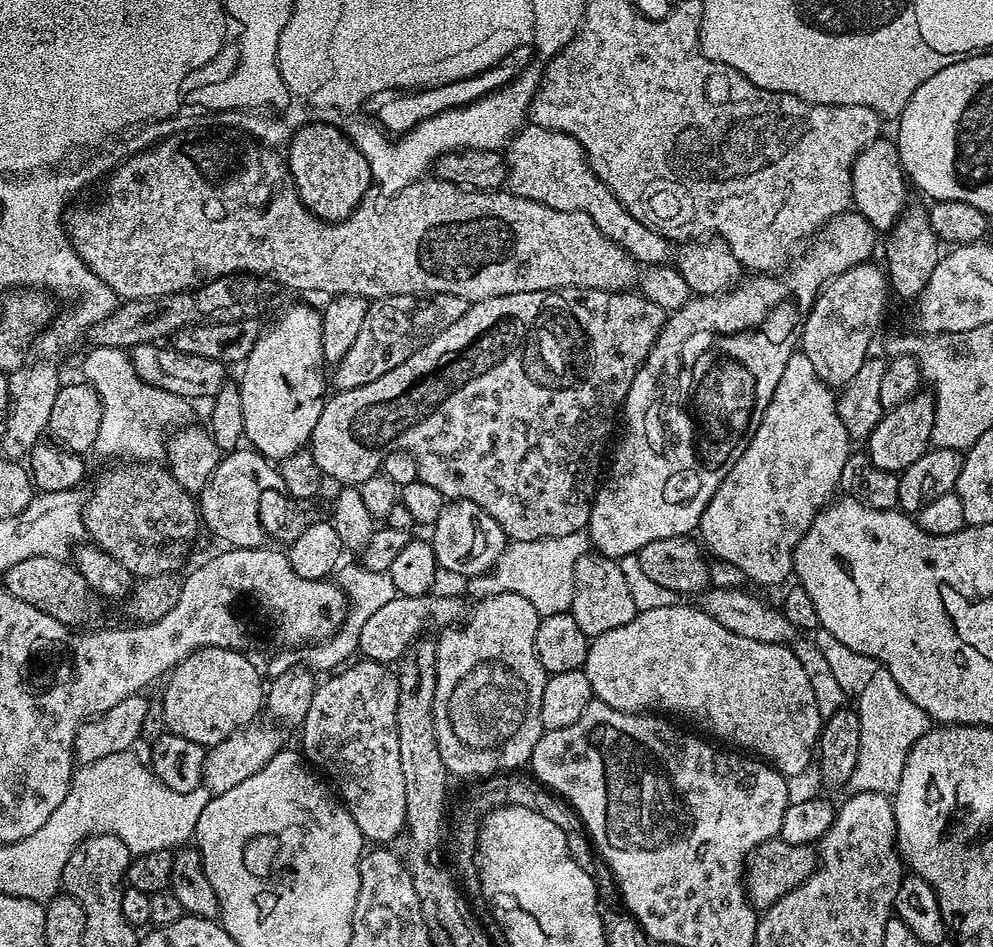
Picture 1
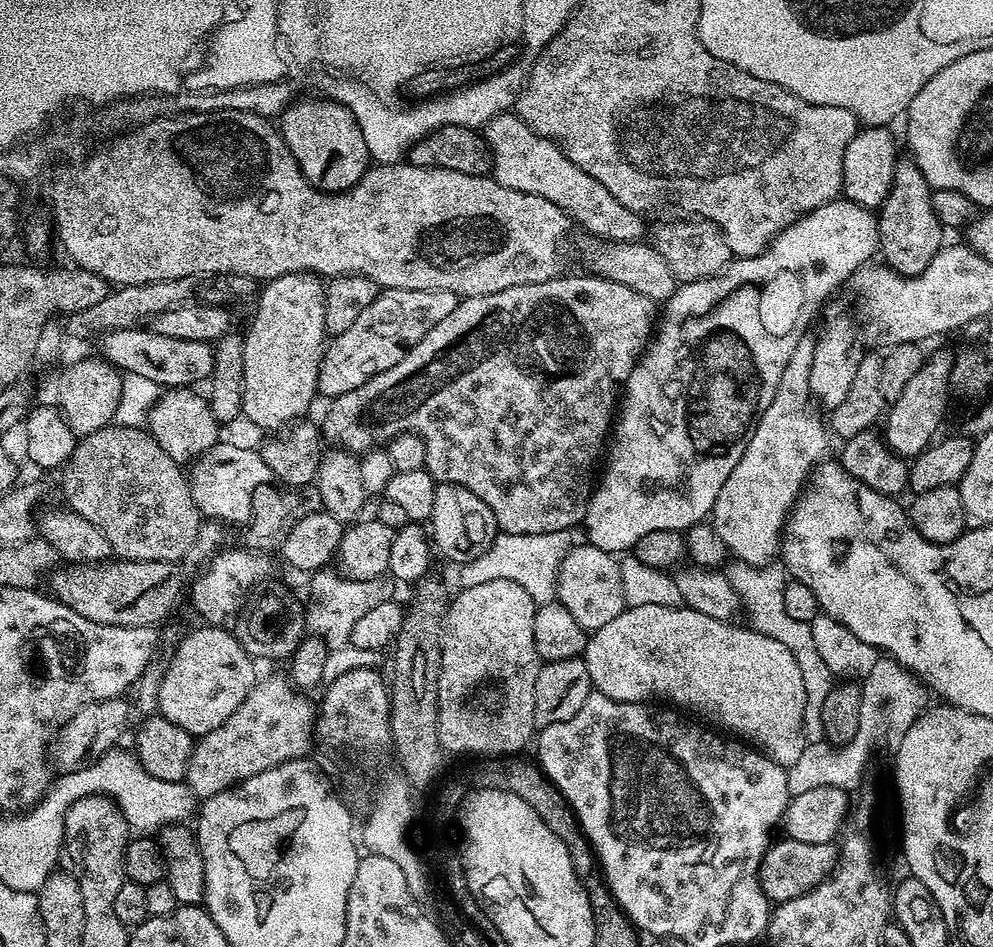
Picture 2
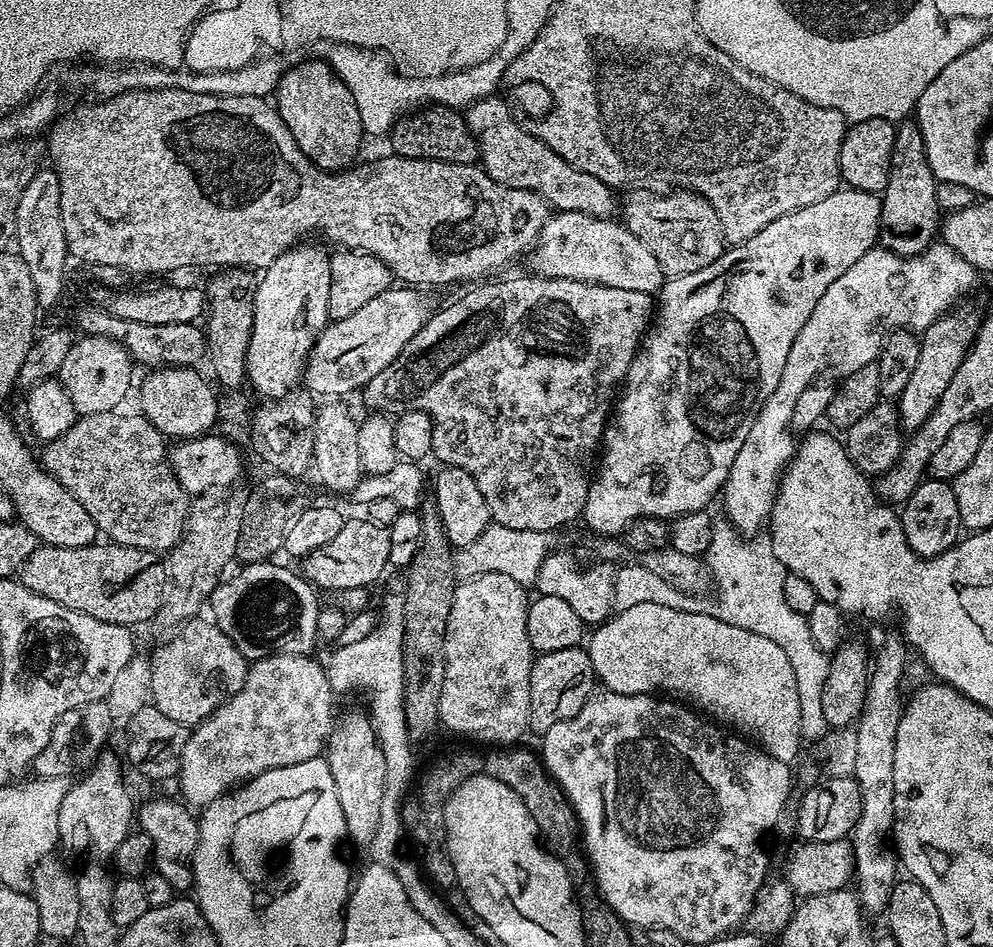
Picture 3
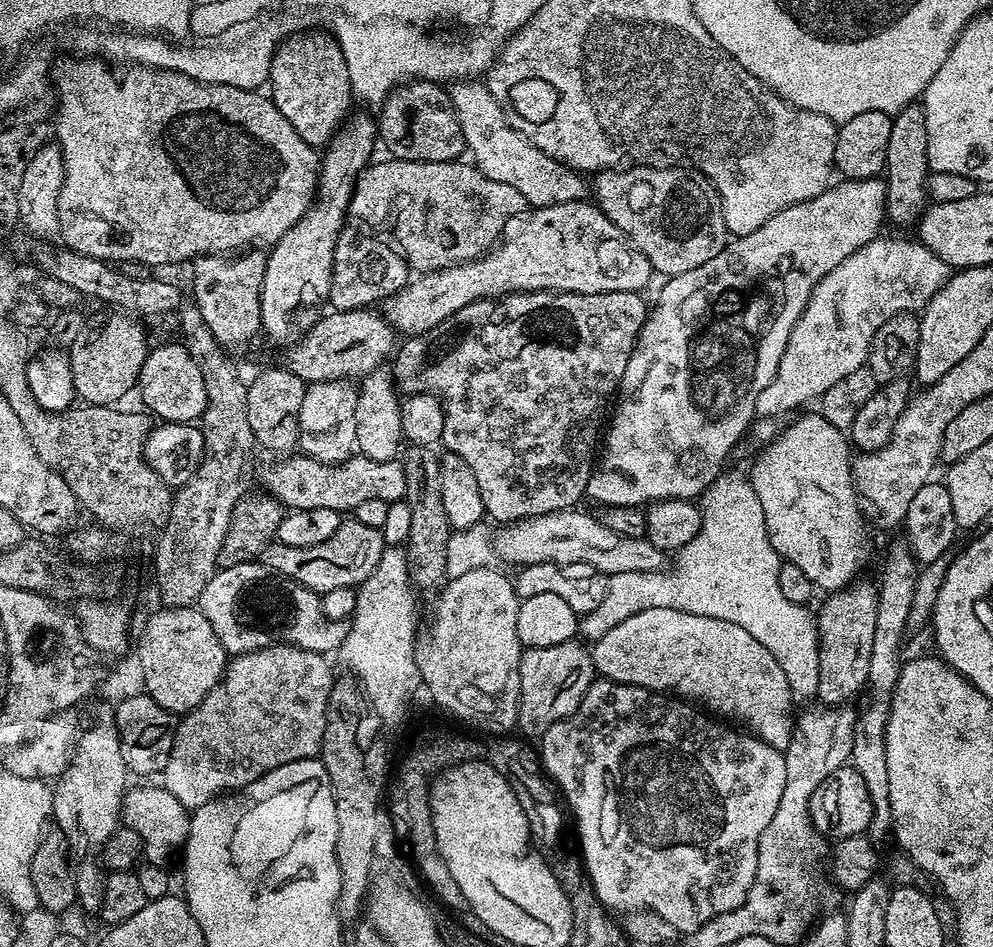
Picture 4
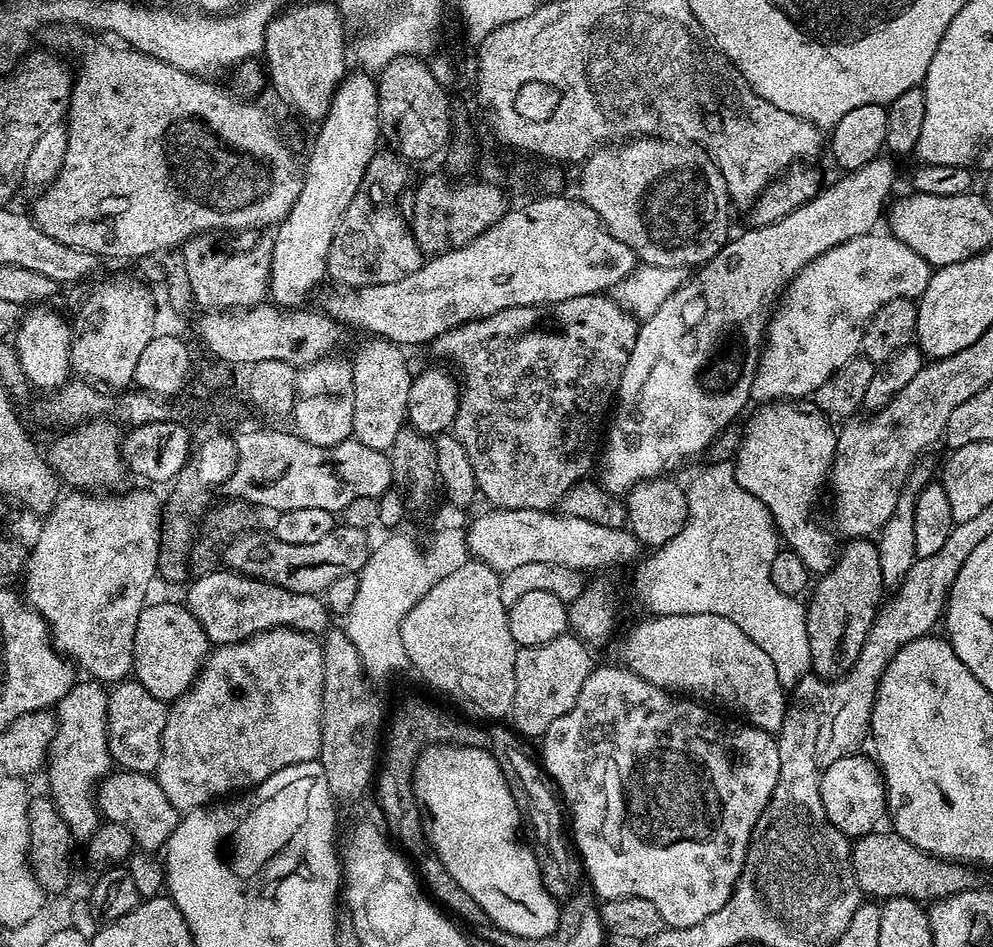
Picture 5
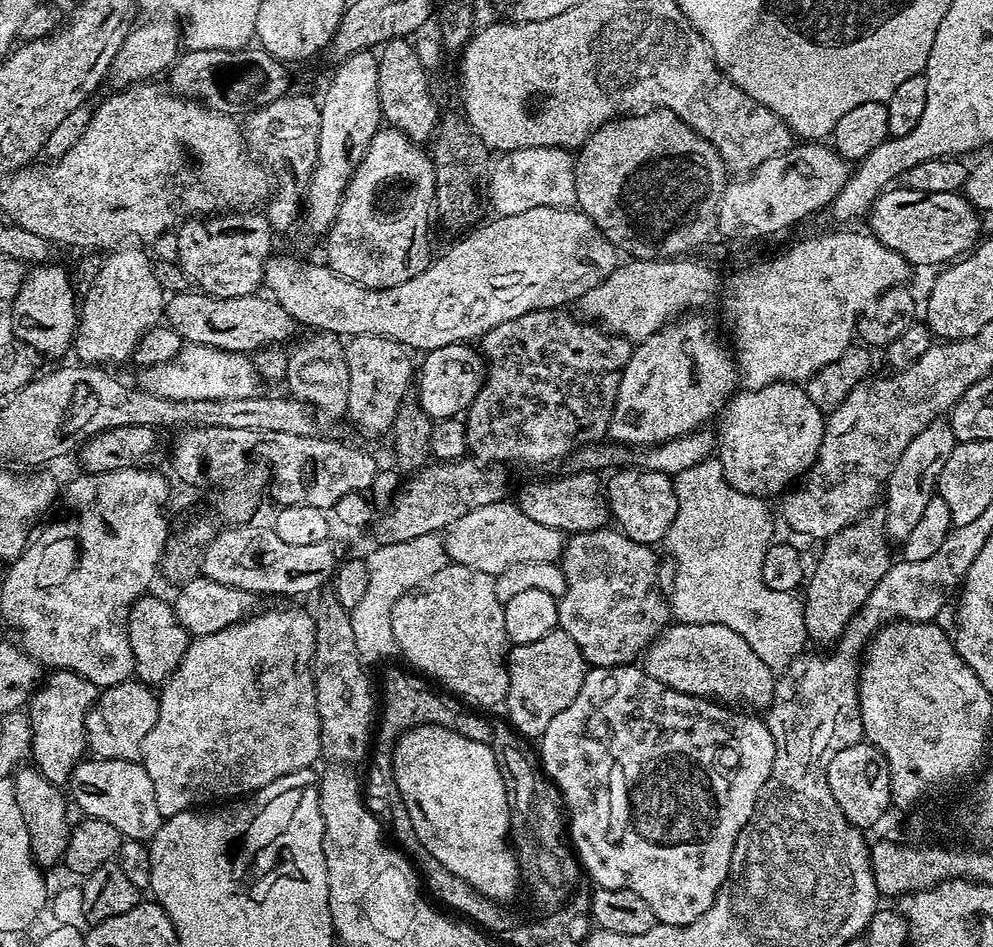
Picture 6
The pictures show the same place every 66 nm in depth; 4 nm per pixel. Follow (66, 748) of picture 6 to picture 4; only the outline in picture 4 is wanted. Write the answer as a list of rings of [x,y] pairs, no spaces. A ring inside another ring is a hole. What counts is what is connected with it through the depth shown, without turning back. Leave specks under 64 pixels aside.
[[[97,702],[92,708],[92,725],[81,731],[76,741],[76,751],[66,770],[52,788],[52,815],[55,827],[68,843],[68,864],[76,887],[79,907],[92,914],[99,913],[102,906],[102,890],[105,873],[100,855],[110,837],[121,827],[120,807],[124,801],[130,773],[122,758],[120,735],[116,725],[116,713],[111,703]]]

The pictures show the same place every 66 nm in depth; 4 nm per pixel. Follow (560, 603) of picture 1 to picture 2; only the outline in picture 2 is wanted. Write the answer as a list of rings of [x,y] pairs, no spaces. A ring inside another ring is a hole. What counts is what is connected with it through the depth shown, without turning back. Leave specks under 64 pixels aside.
[[[573,529],[554,530],[550,534],[510,534],[500,532],[478,558],[459,569],[460,584],[465,588],[482,586],[482,582],[494,582],[506,578],[518,582],[526,594],[535,598],[537,605],[551,604],[556,600],[556,579],[562,566],[562,558],[574,547]]]

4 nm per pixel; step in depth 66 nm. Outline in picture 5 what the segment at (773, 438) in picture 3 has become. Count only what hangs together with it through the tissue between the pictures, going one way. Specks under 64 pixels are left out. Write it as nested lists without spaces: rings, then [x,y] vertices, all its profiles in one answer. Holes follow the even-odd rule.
[[[873,230],[862,234],[858,238],[850,238],[838,246],[826,250],[818,258],[811,260],[811,262],[794,277],[790,287],[783,293],[782,303],[775,309],[775,312],[777,311],[776,316],[774,312],[766,329],[766,339],[762,345],[760,365],[756,367],[755,387],[759,389],[759,391],[760,388],[764,391],[763,399],[765,401],[792,402],[797,398],[811,397],[818,390],[818,386],[822,386],[822,384],[826,382],[826,378],[830,378],[839,368],[846,366],[846,362],[850,362],[858,355],[860,352],[860,343],[862,342],[862,334],[866,330],[866,326],[872,321],[874,316],[878,314],[878,310],[882,310],[882,306],[886,306],[886,302],[890,302],[891,300],[912,300],[913,298],[919,298],[921,294],[924,293],[934,271],[932,265],[927,264],[920,254],[914,254],[914,250],[910,250],[910,248],[897,239],[896,236],[885,234],[883,231],[881,232],[882,233],[880,233],[880,230]]]

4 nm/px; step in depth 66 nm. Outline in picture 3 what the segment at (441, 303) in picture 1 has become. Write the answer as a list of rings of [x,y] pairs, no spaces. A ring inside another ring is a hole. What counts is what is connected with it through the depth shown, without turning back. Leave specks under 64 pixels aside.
[[[393,286],[378,294],[378,298],[370,298],[354,314],[329,322],[314,342],[312,355],[304,365],[304,380],[309,383],[307,391],[316,398],[344,398],[340,396],[348,396],[359,388],[360,391],[367,389],[372,379],[402,354],[410,338],[432,317],[433,305],[428,305],[420,292],[423,291],[412,286]]]

